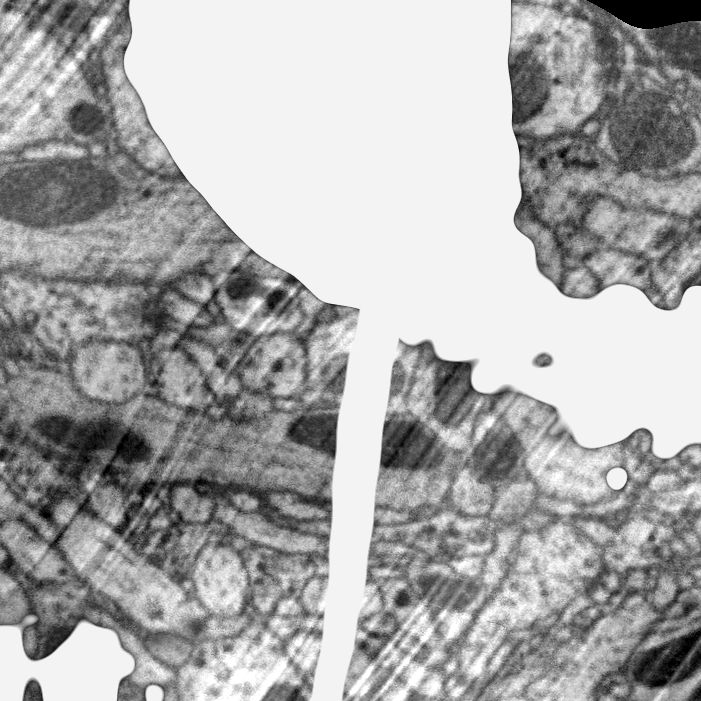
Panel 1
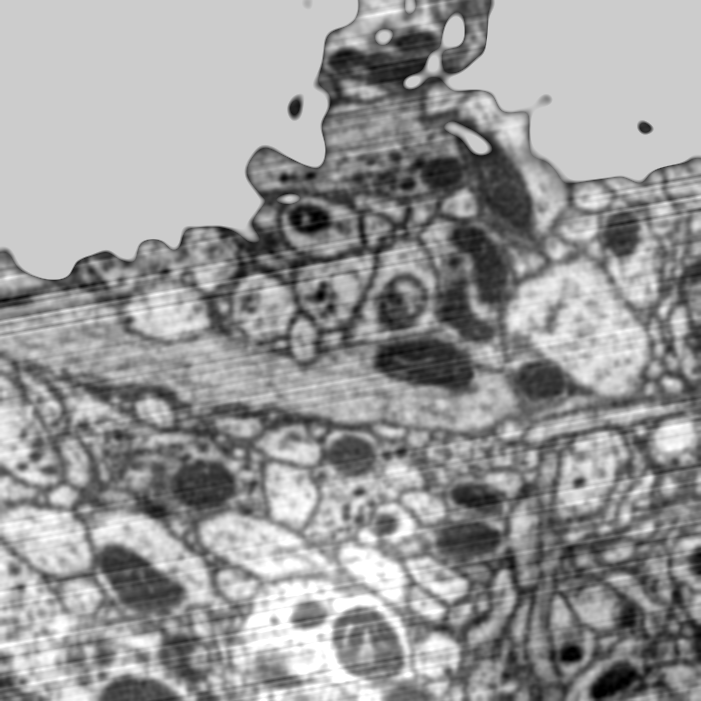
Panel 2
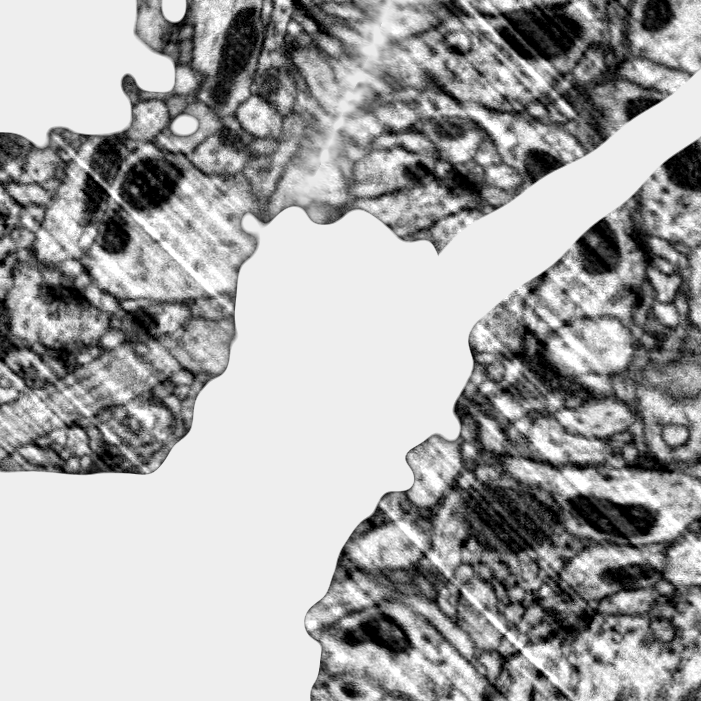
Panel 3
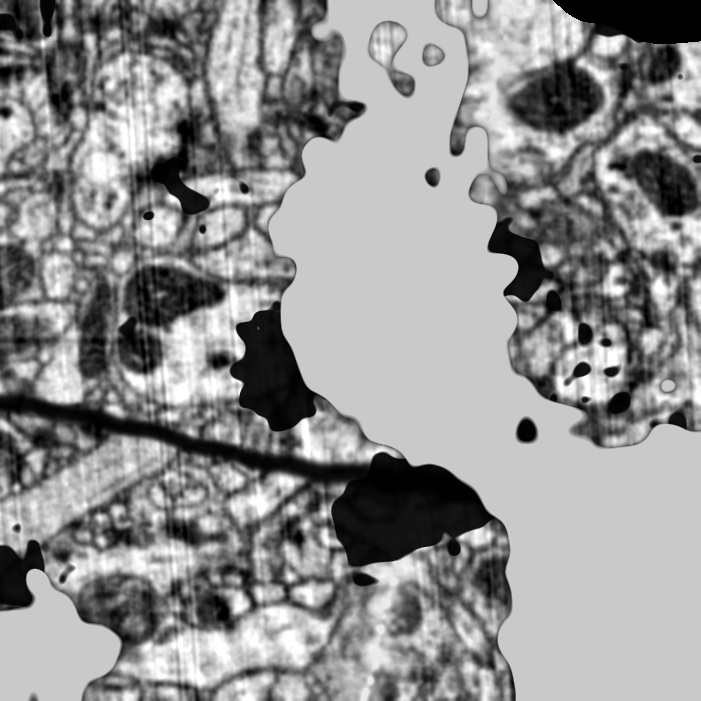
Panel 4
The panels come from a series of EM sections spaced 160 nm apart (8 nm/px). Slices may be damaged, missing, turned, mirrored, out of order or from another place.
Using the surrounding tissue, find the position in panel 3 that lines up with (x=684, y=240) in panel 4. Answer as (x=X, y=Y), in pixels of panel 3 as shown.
(x=700, y=222)

